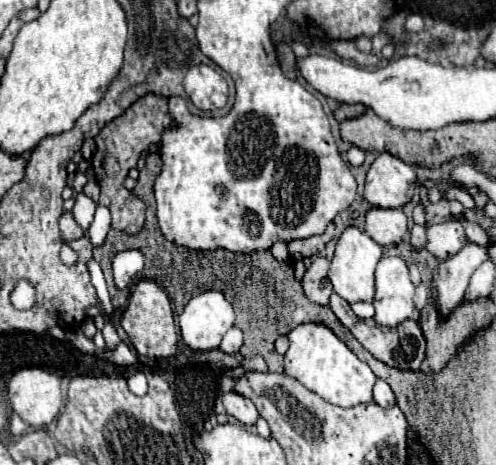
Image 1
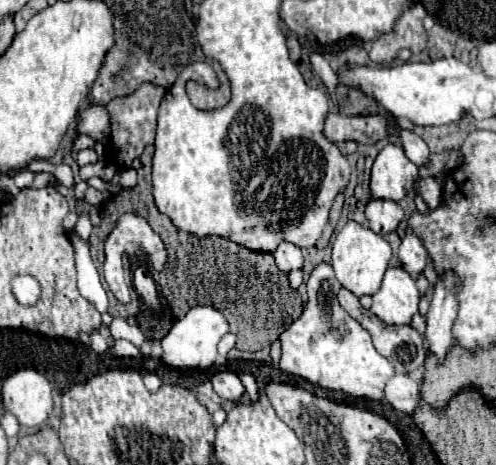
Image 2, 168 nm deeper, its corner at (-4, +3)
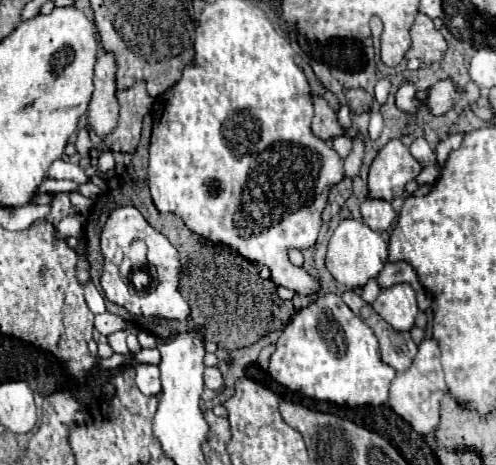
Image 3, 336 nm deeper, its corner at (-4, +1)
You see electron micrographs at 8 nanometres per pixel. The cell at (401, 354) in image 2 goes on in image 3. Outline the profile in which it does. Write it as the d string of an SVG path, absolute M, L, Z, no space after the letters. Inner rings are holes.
M347 290L343 292L343 302L375 332L379 346L381 346L381 358L385 364L389 364L391 368L395 368L397 372L405 372L415 354L417 354L417 346L411 340L409 332L397 332L393 330L373 308L371 304L367 304L357 290Z

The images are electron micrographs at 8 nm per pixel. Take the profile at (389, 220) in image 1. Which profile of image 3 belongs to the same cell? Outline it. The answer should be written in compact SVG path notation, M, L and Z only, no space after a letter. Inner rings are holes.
M367 198L363 204L361 204L361 216L365 220L365 224L371 228L371 230L377 230L377 232L385 232L389 230L393 218L395 218L395 212L391 208L391 204L387 200L373 200L373 198Z

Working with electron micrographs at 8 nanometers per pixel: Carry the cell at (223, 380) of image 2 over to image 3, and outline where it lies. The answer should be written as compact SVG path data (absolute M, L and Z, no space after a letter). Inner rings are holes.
M205 368L203 378L205 378L205 386L211 388L211 390L221 390L223 388L223 376L217 368Z

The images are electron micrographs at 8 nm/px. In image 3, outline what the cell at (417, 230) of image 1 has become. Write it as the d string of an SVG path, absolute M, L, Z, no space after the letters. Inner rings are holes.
M387 262L377 276L379 288L389 288L389 286L401 284L401 282L409 282L415 292L421 292L421 284L417 280L417 274L407 262L397 262L397 264Z

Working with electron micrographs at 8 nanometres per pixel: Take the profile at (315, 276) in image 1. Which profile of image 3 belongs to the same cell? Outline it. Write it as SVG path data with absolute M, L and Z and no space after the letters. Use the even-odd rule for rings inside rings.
M325 294L313 300L309 306L301 308L293 318L291 324L283 330L275 344L275 352L271 356L269 374L275 382L283 384L291 392L305 394L307 398L335 402L339 406L381 406L387 402L389 384L395 378L395 370L381 360L379 342L373 330L357 318L351 308L337 296Z

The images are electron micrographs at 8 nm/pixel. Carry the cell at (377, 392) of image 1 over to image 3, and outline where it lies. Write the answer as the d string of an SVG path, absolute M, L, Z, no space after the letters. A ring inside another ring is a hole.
M431 338L431 340L423 340L419 344L419 352L413 358L411 368L397 374L397 378L391 382L389 406L403 420L407 420L415 432L427 436L427 434L435 434L435 428L439 424L439 402L445 396L445 392L447 392L447 386L445 386L441 364L439 364L437 342L433 342L433 338Z

